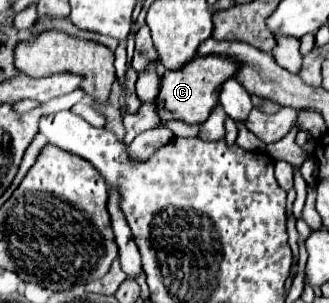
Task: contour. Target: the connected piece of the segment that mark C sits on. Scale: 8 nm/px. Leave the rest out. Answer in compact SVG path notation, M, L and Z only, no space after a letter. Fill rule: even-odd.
M207 55L207 57L195 57L191 63L187 63L179 71L165 71L161 79L161 93L157 101L157 113L161 121L181 119L187 123L205 123L213 111L215 105L219 105L219 87L235 77L239 65L231 57L223 55Z

